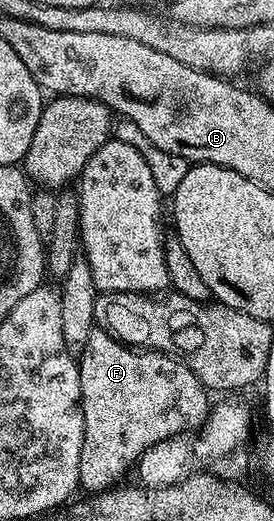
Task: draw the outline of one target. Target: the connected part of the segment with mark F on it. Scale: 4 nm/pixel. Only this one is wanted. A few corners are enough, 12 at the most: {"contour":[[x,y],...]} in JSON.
{"contour":[[105,328],[77,357],[79,485],[202,427],[208,389],[174,354]]}

